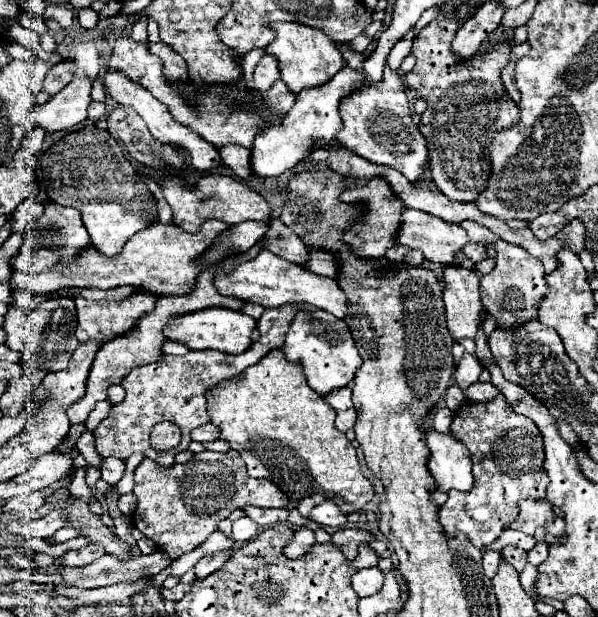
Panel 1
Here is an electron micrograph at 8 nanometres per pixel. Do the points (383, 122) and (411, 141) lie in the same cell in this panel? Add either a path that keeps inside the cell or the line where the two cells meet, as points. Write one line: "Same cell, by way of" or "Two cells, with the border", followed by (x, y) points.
Same cell, by way of (395, 138)

